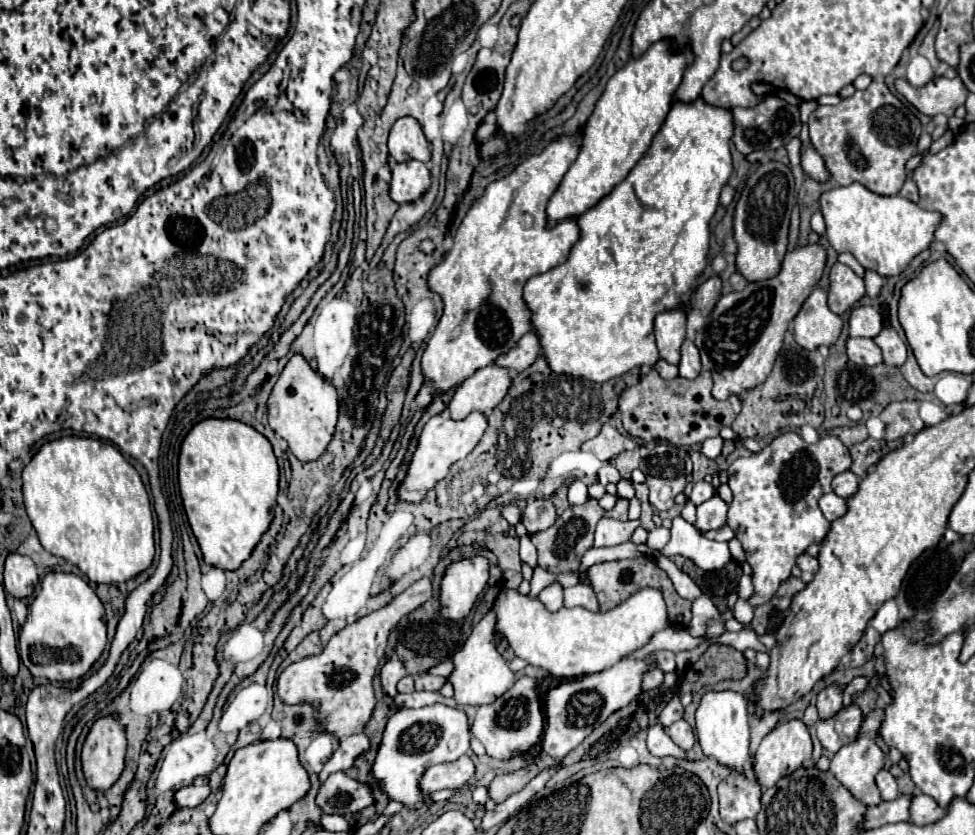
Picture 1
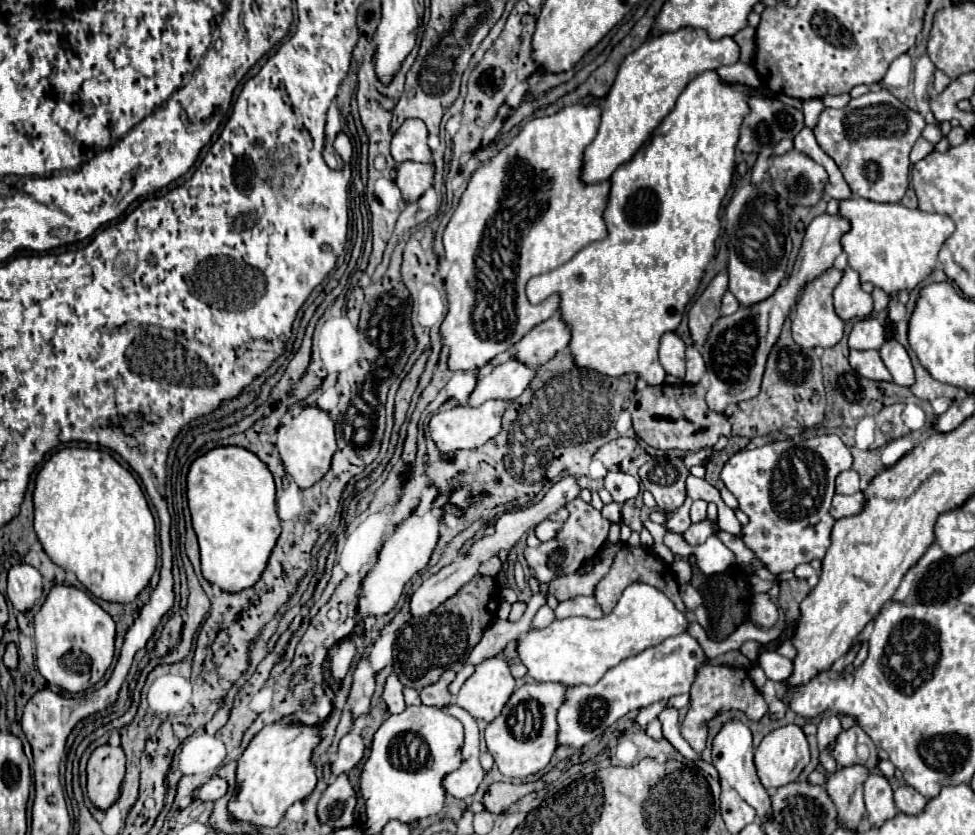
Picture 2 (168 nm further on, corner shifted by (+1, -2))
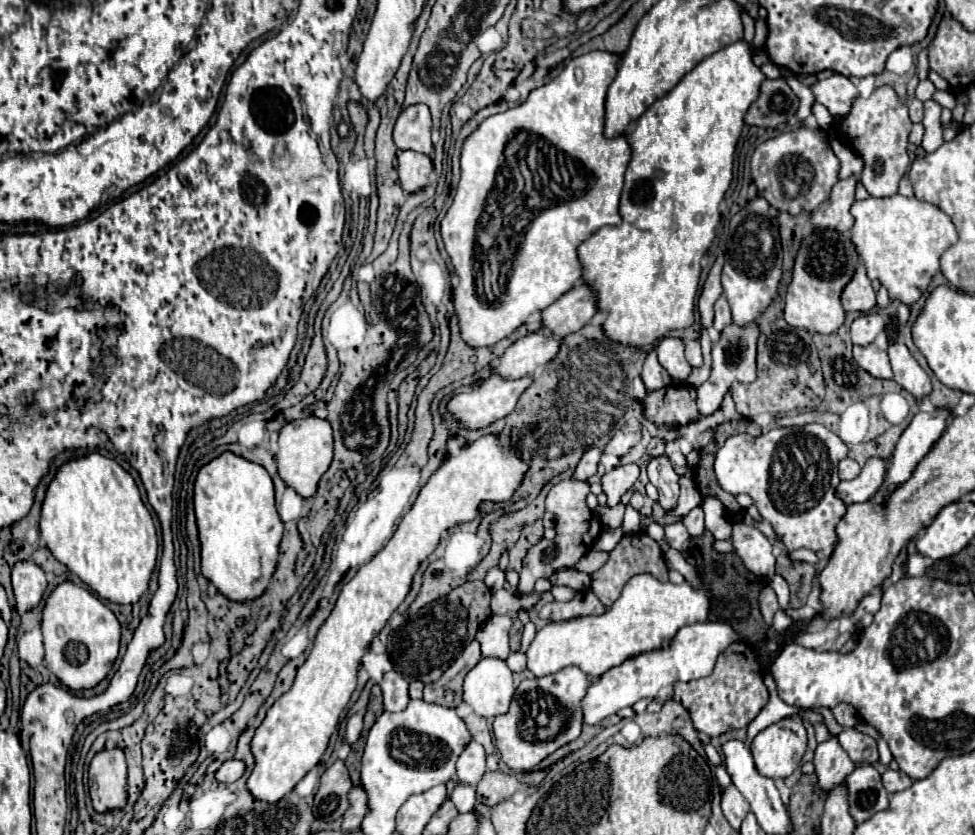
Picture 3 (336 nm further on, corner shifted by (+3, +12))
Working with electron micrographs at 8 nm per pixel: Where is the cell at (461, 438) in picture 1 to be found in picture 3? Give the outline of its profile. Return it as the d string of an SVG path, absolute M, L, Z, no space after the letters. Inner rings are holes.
M493 373L489 379L483 381L481 387L473 389L471 393L455 395L455 397L449 401L447 409L451 411L451 415L453 415L463 427L467 427L467 429L483 429L483 427L491 425L493 421L507 417L507 415L515 409L515 405L517 405L517 401L519 401L521 393L523 393L531 383L533 383L533 377L503 379L501 375Z

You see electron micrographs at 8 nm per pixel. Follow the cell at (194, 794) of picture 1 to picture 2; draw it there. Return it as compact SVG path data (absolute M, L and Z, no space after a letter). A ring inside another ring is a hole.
M213 775L213 777L197 791L195 799L199 799L199 801L217 801L217 799L223 797L225 793L227 793L227 781L221 779L221 777L217 777L217 775Z

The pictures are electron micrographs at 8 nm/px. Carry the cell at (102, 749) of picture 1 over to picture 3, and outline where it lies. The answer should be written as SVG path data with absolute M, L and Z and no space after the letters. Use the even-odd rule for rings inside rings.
M103 749L89 767L89 795L97 813L127 805L127 763L121 749Z

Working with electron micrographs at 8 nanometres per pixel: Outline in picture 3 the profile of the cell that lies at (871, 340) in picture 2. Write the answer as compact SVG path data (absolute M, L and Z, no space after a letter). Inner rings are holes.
M871 311L871 313L865 313L861 317L857 317L851 325L851 339L855 345L871 345L875 341L875 337L885 329L885 319Z

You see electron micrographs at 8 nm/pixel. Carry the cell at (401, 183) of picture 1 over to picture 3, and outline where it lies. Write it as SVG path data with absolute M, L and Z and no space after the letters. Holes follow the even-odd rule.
M401 151L399 153L397 173L399 173L401 189L405 193L421 191L429 183L431 171L433 171L433 163L427 155L417 153L417 151Z

